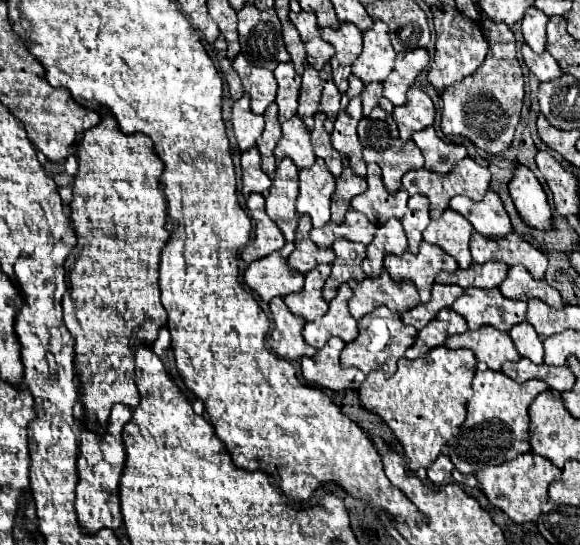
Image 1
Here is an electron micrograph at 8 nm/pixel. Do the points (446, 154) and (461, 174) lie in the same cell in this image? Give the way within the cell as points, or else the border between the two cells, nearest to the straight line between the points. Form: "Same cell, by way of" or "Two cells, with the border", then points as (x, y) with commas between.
Two cells, with the border (424, 167), (431, 172), (446, 174), (455, 167), (459, 160), (468, 155)

